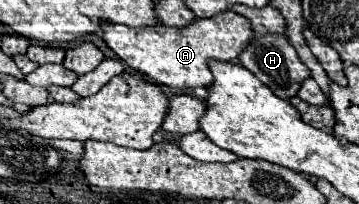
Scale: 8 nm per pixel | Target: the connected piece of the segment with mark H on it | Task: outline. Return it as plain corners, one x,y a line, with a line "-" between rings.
261,36
251,42
251,48
239,56
241,66
245,66
249,72
253,72
265,86
271,88
271,92
283,100
291,100
297,96
303,80
311,76
309,68
299,60
295,48
289,44
285,36

